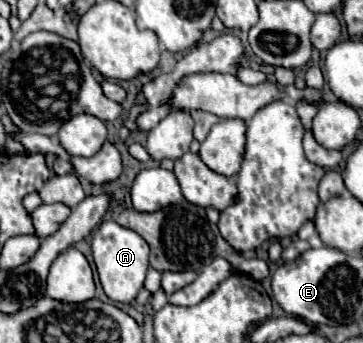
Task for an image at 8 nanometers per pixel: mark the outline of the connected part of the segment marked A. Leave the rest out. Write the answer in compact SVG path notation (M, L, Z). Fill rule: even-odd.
M104 220L92 238L92 254L94 262L100 274L100 284L106 292L106 296L112 302L132 302L138 294L138 290L144 284L144 276L148 270L148 254L150 248L142 236L138 236L134 230L124 228L116 224L114 220Z

